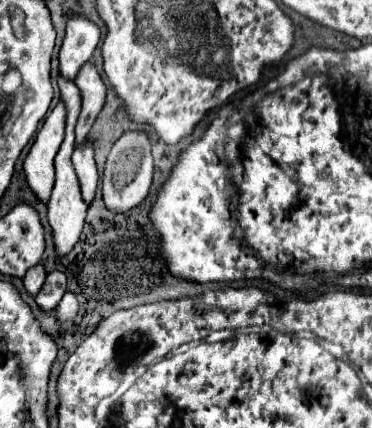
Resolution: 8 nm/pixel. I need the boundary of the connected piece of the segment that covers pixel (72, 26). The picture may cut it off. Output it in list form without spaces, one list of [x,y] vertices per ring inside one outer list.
[[[83,16],[71,18],[67,22],[67,34],[59,50],[59,76],[65,80],[75,80],[79,68],[91,58],[99,40],[101,32],[91,20]]]

